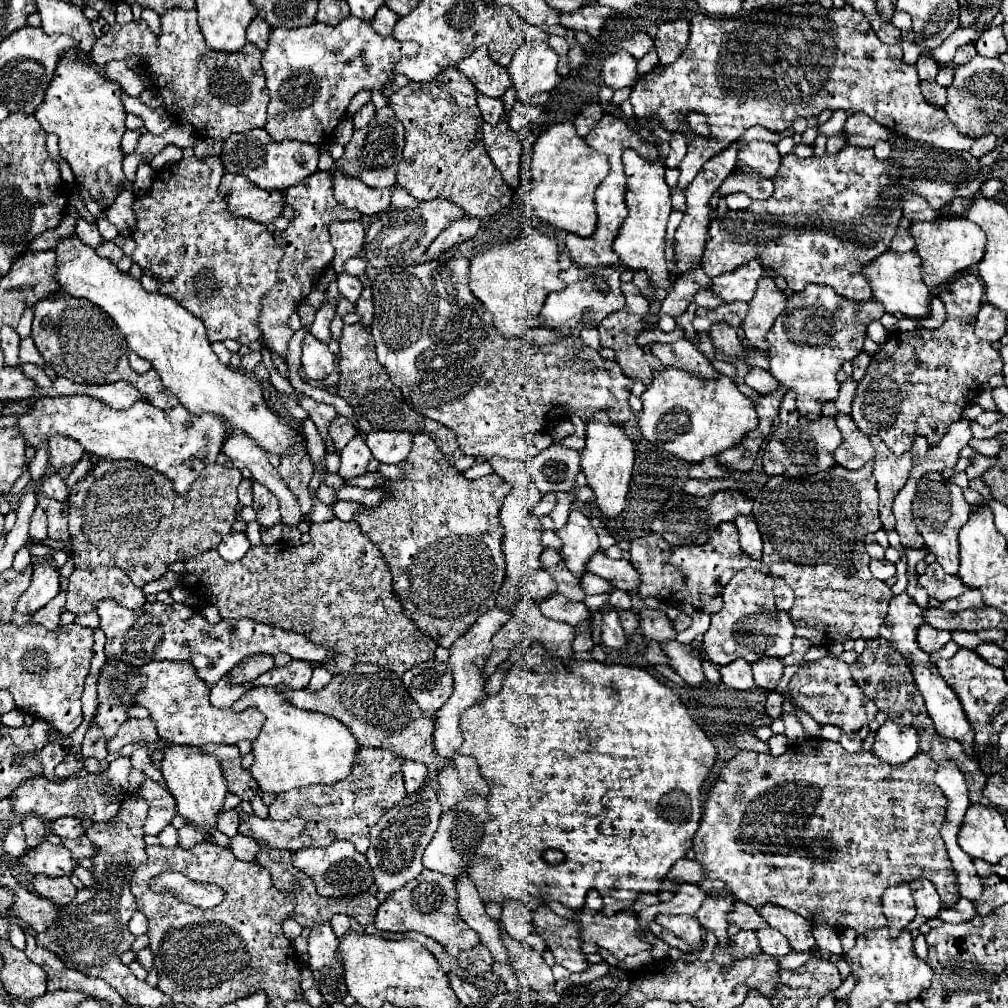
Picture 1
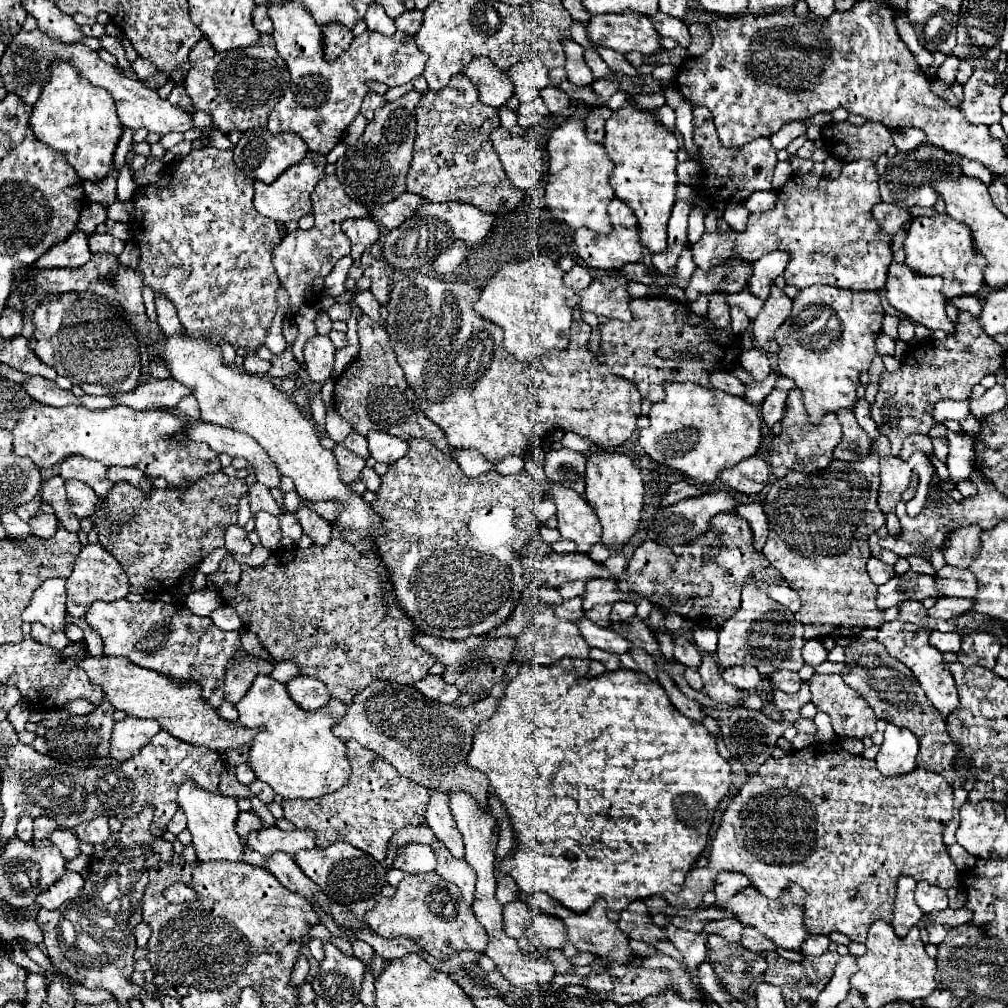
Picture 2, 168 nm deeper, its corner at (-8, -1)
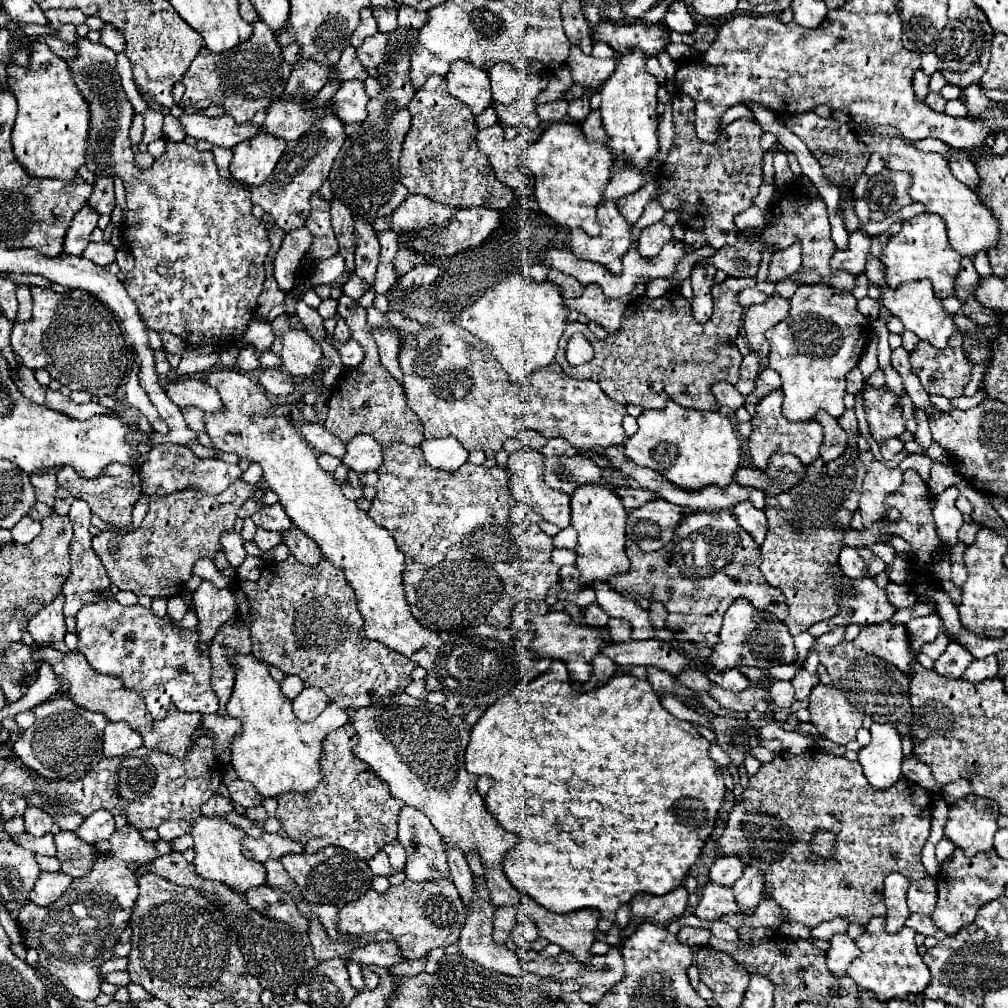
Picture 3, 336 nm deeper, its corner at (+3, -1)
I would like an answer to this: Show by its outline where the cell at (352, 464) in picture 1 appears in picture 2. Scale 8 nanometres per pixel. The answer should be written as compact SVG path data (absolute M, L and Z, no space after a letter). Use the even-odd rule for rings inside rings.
M350 433L350 435L344 439L344 445L346 445L352 453L356 453L358 457L362 457L362 459L368 459L368 457L370 457L370 451L368 451L368 447L366 447L366 439L364 439L362 435L358 435L358 433Z

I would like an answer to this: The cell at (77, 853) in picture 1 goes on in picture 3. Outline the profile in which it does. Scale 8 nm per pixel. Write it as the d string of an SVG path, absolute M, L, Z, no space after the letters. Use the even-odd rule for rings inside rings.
M21 833L21 835L13 835L11 839L13 839L15 845L29 849L33 853L39 853L39 855L55 855L57 853L55 843L53 843L53 833L47 833L47 835L41 835L41 837Z

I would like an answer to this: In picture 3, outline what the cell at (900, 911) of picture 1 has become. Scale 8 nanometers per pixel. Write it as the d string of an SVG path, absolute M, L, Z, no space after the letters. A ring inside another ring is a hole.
M889 873L885 877L885 905L887 905L887 933L897 933L909 915L907 907L907 887L909 879L903 877L901 873Z

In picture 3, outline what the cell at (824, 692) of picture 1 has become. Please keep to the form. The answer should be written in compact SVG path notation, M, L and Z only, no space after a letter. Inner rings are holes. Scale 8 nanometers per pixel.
M817 685L809 695L809 723L827 739L847 745L861 727L863 713L835 685Z

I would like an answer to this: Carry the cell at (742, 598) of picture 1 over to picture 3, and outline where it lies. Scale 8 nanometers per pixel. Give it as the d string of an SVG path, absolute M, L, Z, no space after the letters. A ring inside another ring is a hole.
M739 599L725 613L719 643L713 647L713 655L709 659L717 669L733 669L737 665L751 665L763 669L773 665L797 663L797 651L785 623L781 623L771 613L757 611L749 601Z

